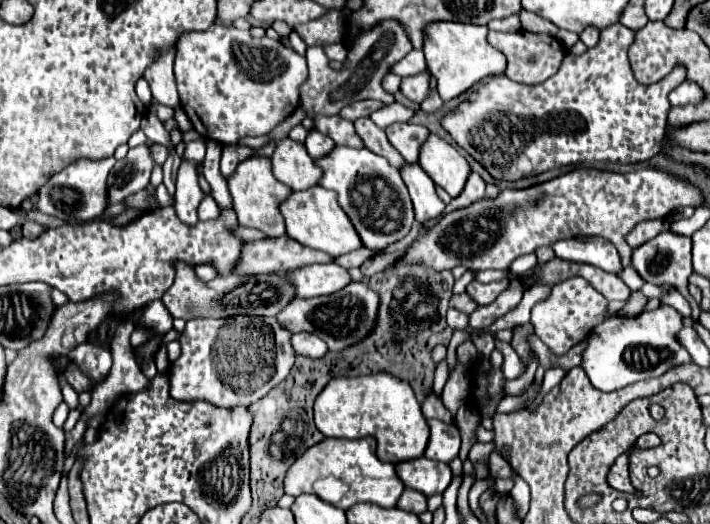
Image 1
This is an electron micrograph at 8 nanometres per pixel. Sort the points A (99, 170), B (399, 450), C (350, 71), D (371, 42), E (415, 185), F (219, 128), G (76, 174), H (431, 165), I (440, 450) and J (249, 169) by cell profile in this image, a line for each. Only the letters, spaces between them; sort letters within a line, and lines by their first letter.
A G
B
C D
E
F
H
I
J

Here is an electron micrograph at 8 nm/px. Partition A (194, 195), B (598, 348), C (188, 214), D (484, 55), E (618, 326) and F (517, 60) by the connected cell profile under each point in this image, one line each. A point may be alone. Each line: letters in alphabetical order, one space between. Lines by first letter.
A C
B E
D
F

